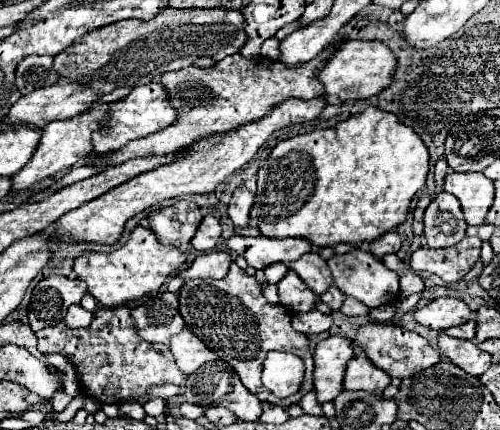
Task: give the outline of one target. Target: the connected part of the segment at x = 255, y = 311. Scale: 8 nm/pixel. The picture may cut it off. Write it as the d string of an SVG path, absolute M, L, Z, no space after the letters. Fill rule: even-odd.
M236 262L230 264L228 274L222 280L214 278L196 278L182 284L178 292L180 302L180 316L186 322L186 328L198 336L220 360L226 360L236 374L240 376L242 384L254 392L260 400L278 404L282 408L296 404L304 392L312 390L312 350L308 336L302 332L296 332L290 324L292 312L282 304L270 304L258 286L258 280L254 276L248 276ZM268 350L282 350L296 354L304 366L304 380L300 384L300 390L288 398L276 398L270 390L264 388L260 374L262 374L262 362L266 358Z

